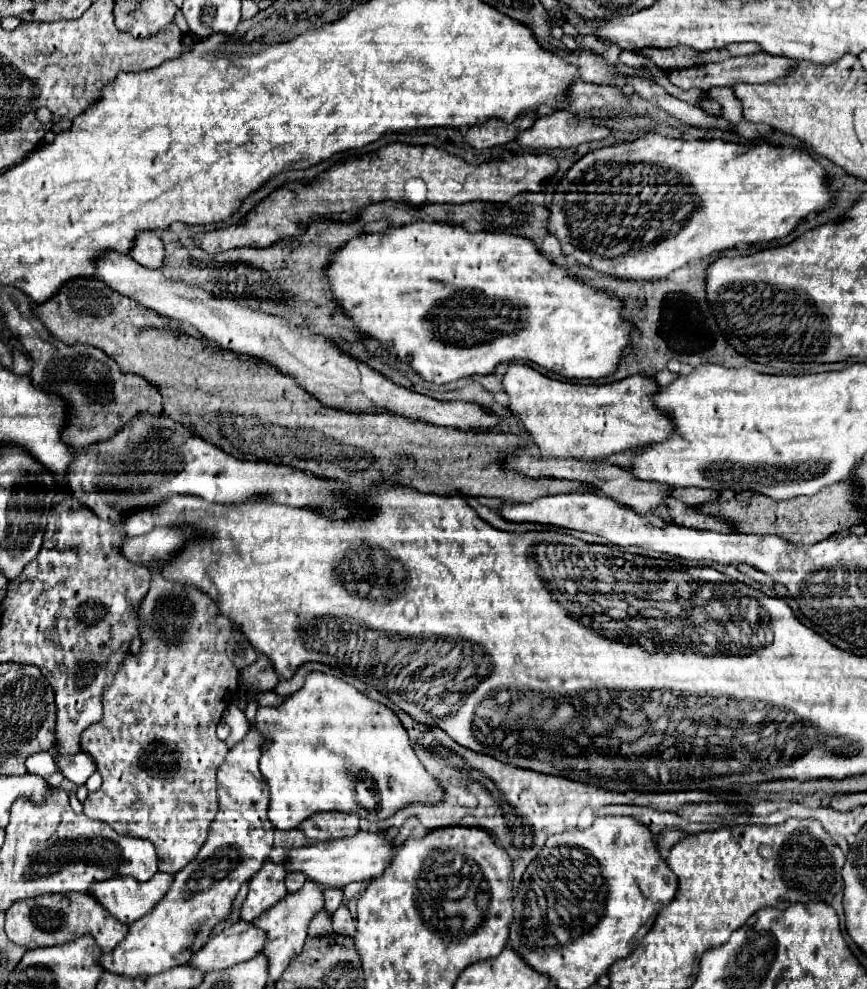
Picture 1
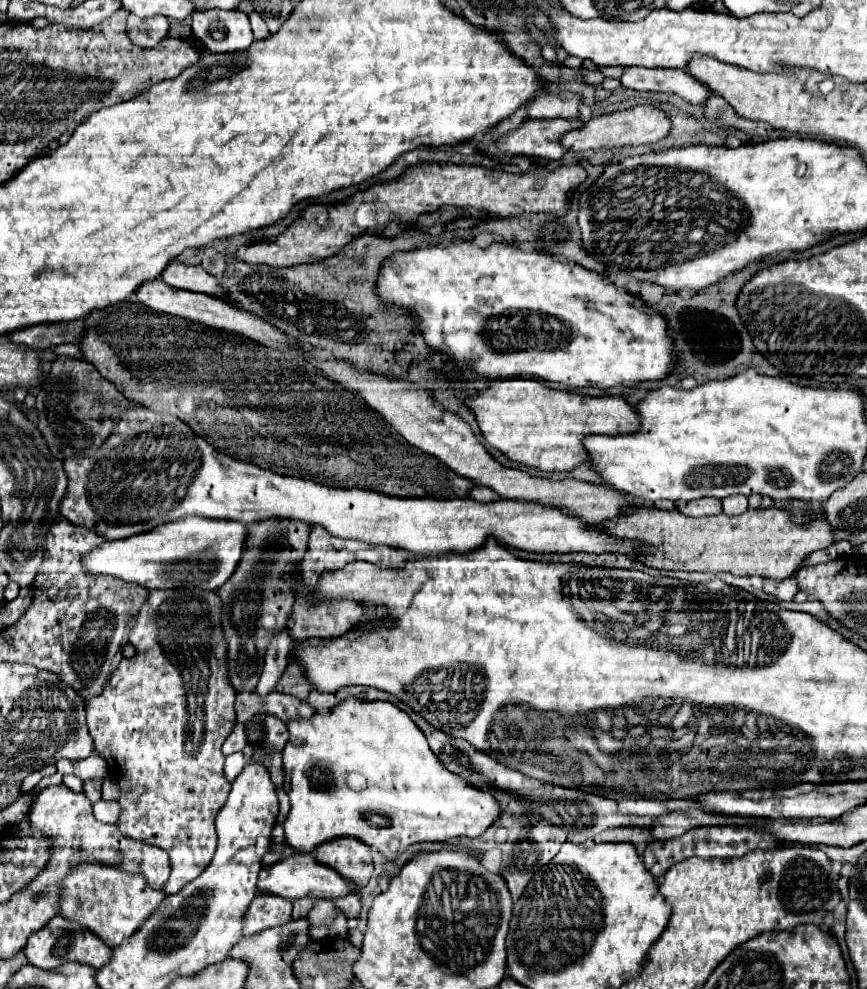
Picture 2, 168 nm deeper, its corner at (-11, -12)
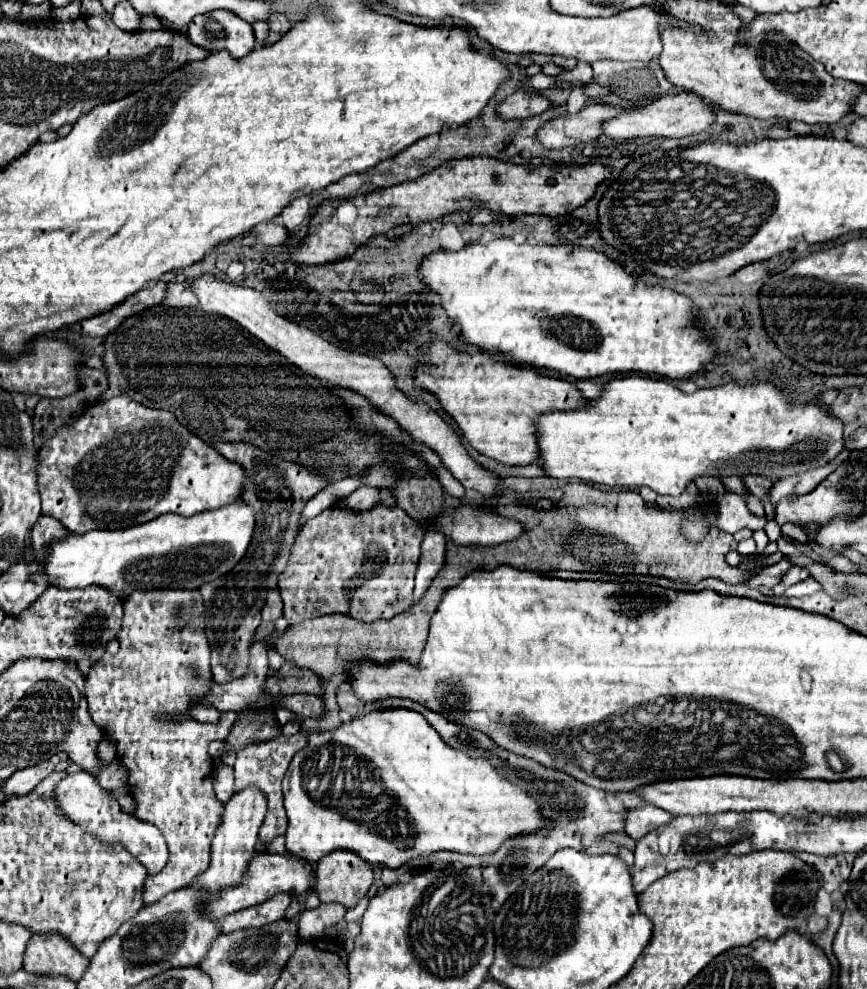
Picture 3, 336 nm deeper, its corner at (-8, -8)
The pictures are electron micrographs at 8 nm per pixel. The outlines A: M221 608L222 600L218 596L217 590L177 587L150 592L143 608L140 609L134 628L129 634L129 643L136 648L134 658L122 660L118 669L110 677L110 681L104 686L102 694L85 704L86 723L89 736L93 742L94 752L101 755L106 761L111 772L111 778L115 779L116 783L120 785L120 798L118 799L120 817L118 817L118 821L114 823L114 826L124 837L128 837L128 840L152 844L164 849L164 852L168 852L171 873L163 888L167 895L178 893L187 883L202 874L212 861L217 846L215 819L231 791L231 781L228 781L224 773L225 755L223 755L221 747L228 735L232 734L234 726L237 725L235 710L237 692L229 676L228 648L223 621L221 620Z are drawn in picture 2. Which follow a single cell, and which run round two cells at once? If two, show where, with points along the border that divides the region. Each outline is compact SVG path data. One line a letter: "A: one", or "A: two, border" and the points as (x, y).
A: one

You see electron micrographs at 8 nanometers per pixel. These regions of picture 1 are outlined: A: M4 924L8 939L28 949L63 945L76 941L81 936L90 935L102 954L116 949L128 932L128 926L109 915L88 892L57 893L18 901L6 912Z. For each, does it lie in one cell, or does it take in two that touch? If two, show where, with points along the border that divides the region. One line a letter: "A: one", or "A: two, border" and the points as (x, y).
A: one

